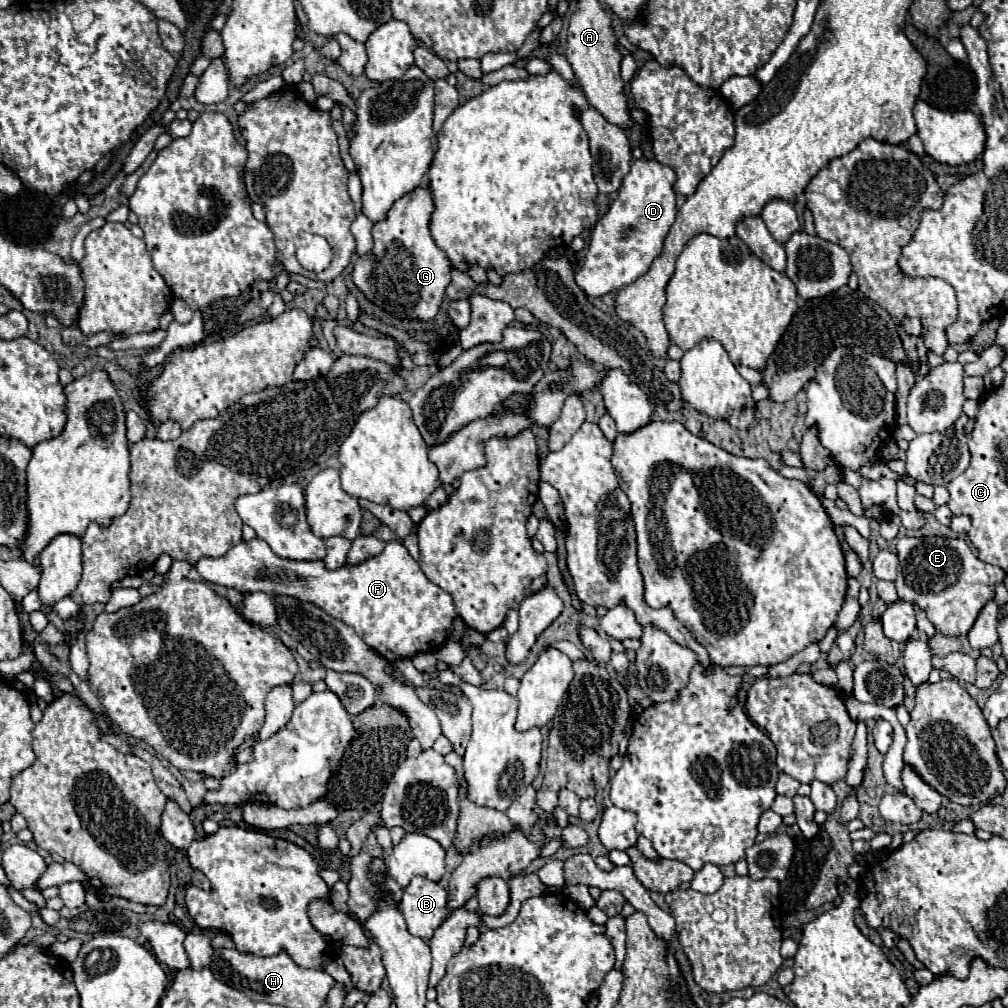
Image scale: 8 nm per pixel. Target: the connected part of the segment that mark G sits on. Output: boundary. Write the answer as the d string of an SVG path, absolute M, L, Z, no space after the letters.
M419 186L399 198L387 214L387 220L373 226L373 248L357 258L351 272L353 284L365 298L399 320L435 320L445 298L445 288L451 282L449 260L431 240L431 208L431 192L427 192L427 186Z

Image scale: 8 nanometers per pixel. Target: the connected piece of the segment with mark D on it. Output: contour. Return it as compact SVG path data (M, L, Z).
M633 160L629 174L623 178L619 196L609 212L595 224L585 254L585 264L575 274L579 288L587 296L603 296L627 284L633 284L647 272L655 256L663 250L665 236L675 222L675 172L655 160Z

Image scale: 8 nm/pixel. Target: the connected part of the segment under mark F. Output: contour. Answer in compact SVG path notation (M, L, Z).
M253 538L251 542L243 540L225 556L199 560L195 570L205 582L235 588L239 592L261 590L265 594L287 594L303 602L313 602L329 616L351 626L359 638L389 662L441 646L457 618L451 594L427 580L403 542L387 542L381 554L357 566L343 566L331 572L323 568L323 562L279 558L263 540Z

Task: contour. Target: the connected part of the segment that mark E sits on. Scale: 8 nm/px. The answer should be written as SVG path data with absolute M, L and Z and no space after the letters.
M901 538L897 542L897 594L899 600L917 604L945 636L963 636L971 630L981 608L993 600L995 584L1003 582L1005 572L993 564L979 560L961 538Z

